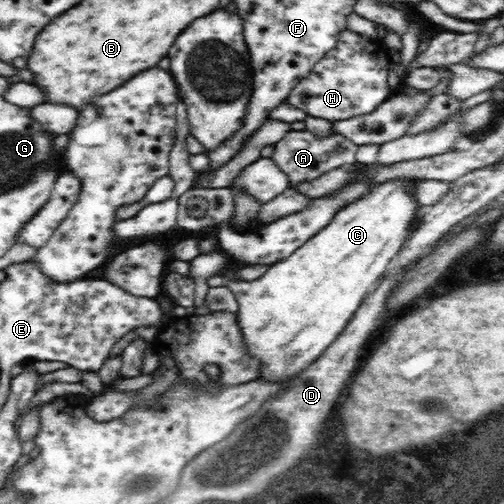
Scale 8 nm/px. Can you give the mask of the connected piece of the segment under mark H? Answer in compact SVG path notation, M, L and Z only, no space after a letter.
M350 31L339 34L338 43L326 53L294 87L284 102L296 106L308 116L329 122L376 111L392 94L388 85L390 50L379 39L370 39Z

